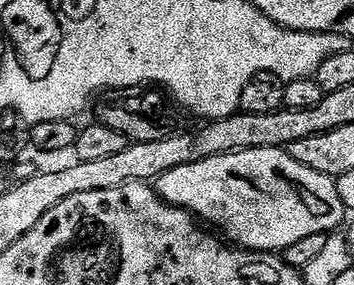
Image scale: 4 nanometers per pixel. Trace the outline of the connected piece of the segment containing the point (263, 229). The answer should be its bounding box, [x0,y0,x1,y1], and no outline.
[156,147,338,253]

